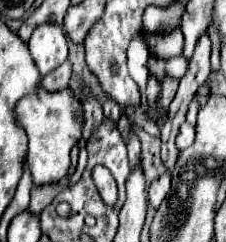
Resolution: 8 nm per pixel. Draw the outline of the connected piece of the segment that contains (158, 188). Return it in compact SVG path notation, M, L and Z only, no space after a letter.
M163 173L161 177L157 177L151 185L149 185L149 203L159 209L159 205L167 199L171 191L171 177L167 173Z

